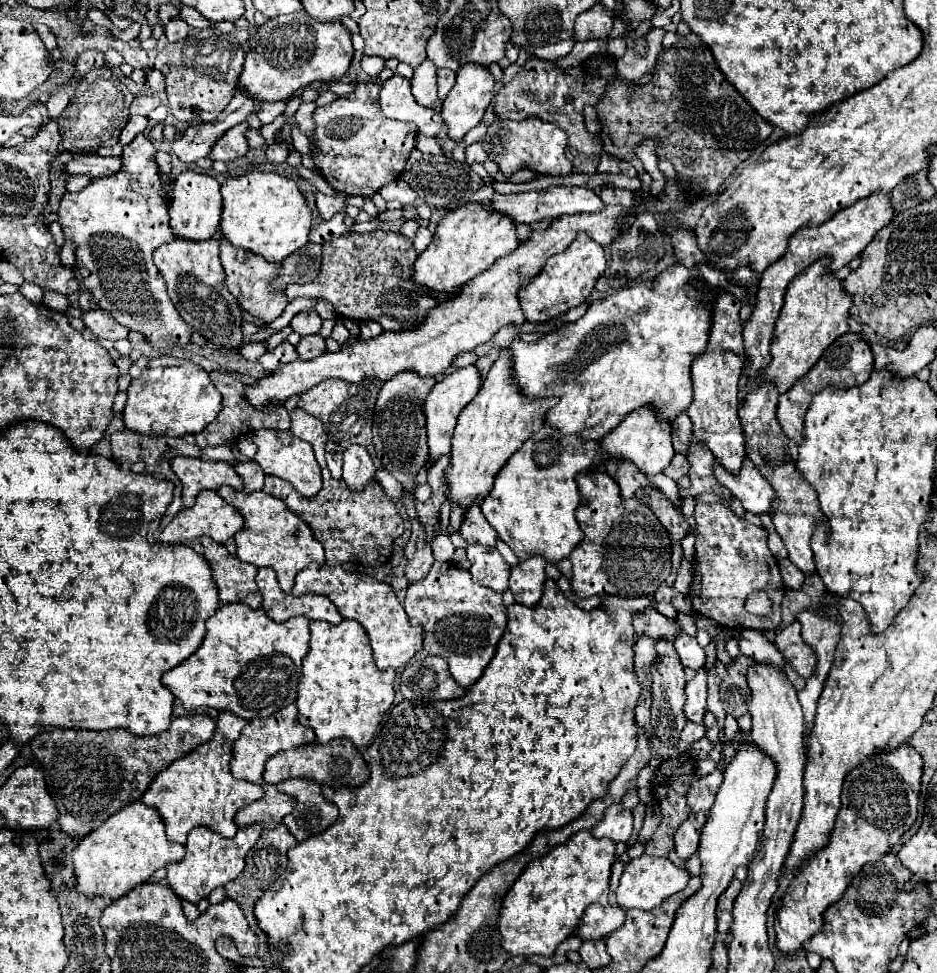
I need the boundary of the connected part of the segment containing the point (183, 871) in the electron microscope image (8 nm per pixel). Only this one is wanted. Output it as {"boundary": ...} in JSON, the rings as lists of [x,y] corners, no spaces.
{"boundary":[[[249,824],[245,828],[239,828],[237,834],[233,838],[225,838],[217,832],[213,832],[211,828],[205,826],[195,826],[189,832],[187,838],[187,854],[183,860],[167,864],[167,882],[173,888],[173,892],[189,902],[199,902],[201,898],[209,896],[211,890],[215,890],[217,886],[225,886],[227,882],[235,880],[241,870],[245,868],[245,854],[251,850],[251,846],[257,842],[259,834],[261,834],[261,826],[257,824]]]}

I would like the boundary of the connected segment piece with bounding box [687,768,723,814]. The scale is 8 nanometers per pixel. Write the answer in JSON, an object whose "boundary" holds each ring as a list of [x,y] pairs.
{"boundary":[[[717,768],[713,774],[699,778],[687,792],[687,806],[691,808],[691,812],[701,812],[701,810],[709,810],[715,802],[717,790],[723,782],[723,772]]]}

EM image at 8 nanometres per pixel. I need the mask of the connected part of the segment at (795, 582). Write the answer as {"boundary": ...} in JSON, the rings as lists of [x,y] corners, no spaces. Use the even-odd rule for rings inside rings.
{"boundary":[[[788,558],[781,560],[778,562],[779,570],[781,570],[781,576],[783,576],[783,582],[785,582],[785,586],[787,588],[793,588],[793,590],[797,590],[797,588],[801,588],[804,582],[803,573],[789,562]]]}

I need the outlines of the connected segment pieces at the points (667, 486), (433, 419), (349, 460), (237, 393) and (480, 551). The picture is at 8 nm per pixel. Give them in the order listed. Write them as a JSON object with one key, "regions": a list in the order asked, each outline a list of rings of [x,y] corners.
{"regions":[[[[657,474],[652,483],[655,487],[662,490],[667,498],[669,498],[669,500],[671,500],[672,502],[684,500],[684,498],[679,495],[677,482],[675,482],[665,474]]],[[[471,364],[465,368],[457,368],[455,372],[447,374],[441,382],[437,382],[433,386],[433,390],[429,392],[429,398],[425,402],[425,416],[427,416],[427,442],[429,442],[429,456],[433,460],[437,460],[441,454],[449,454],[451,452],[451,440],[453,440],[453,426],[457,424],[457,418],[461,414],[461,410],[467,406],[467,402],[471,402],[477,396],[477,390],[483,384],[483,376],[481,370]]],[[[349,446],[345,450],[345,462],[343,462],[343,482],[349,490],[361,492],[365,486],[375,478],[375,466],[369,456],[369,452],[363,446]]],[[[231,374],[213,376],[213,384],[223,394],[223,410],[217,414],[217,418],[209,426],[205,426],[201,432],[195,434],[195,442],[197,442],[199,448],[223,446],[225,442],[237,440],[239,436],[251,434],[253,430],[261,430],[261,428],[277,428],[277,430],[287,430],[289,428],[289,412],[285,410],[283,404],[269,404],[263,410],[255,410],[253,406],[249,406],[247,398],[245,398],[245,388],[247,386],[241,380],[231,378]]],[[[469,544],[467,546],[467,558],[471,562],[471,576],[477,584],[493,588],[497,592],[503,592],[509,588],[509,564],[503,560],[497,548],[493,546],[481,546],[481,544]]]]}

